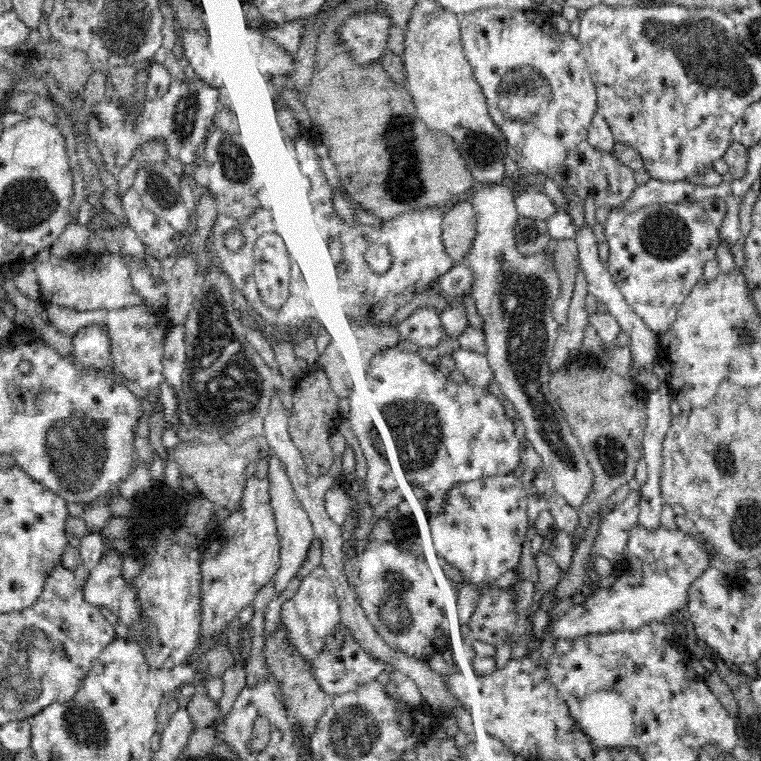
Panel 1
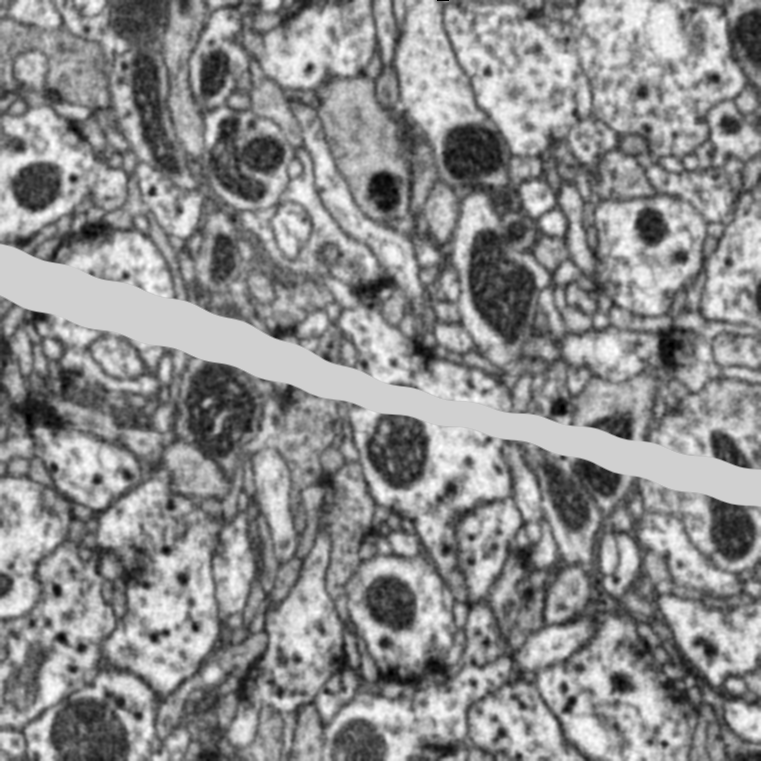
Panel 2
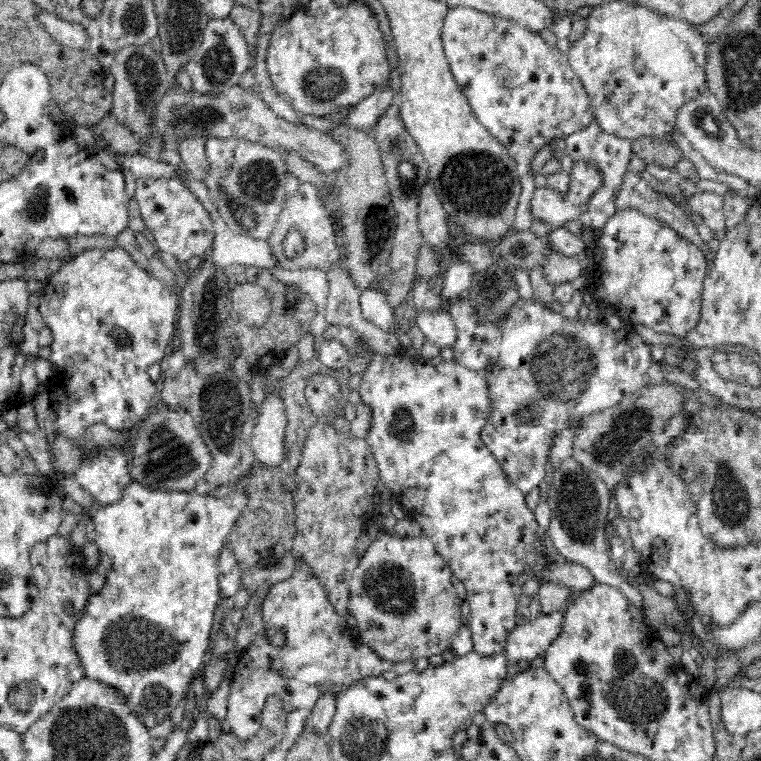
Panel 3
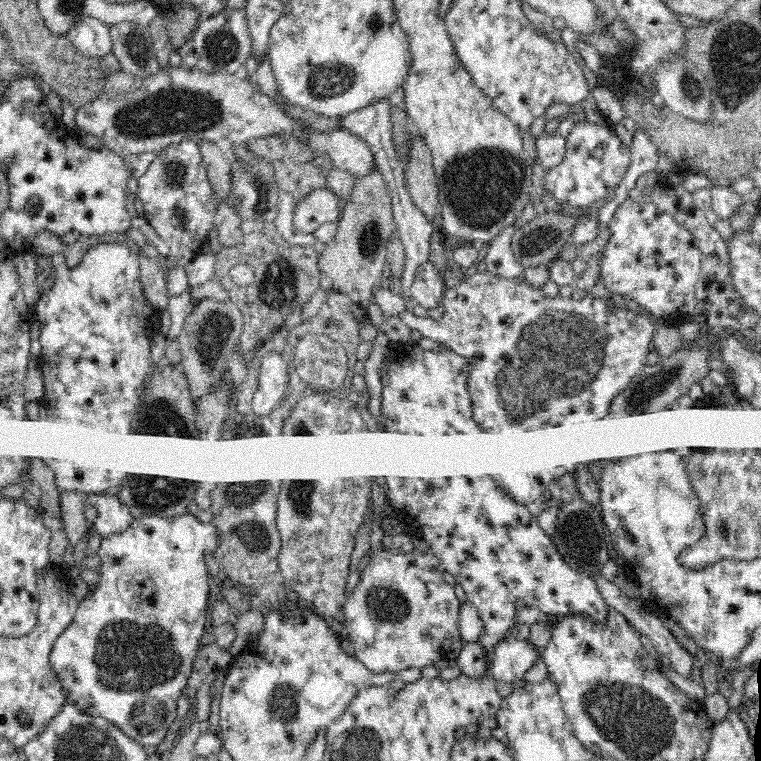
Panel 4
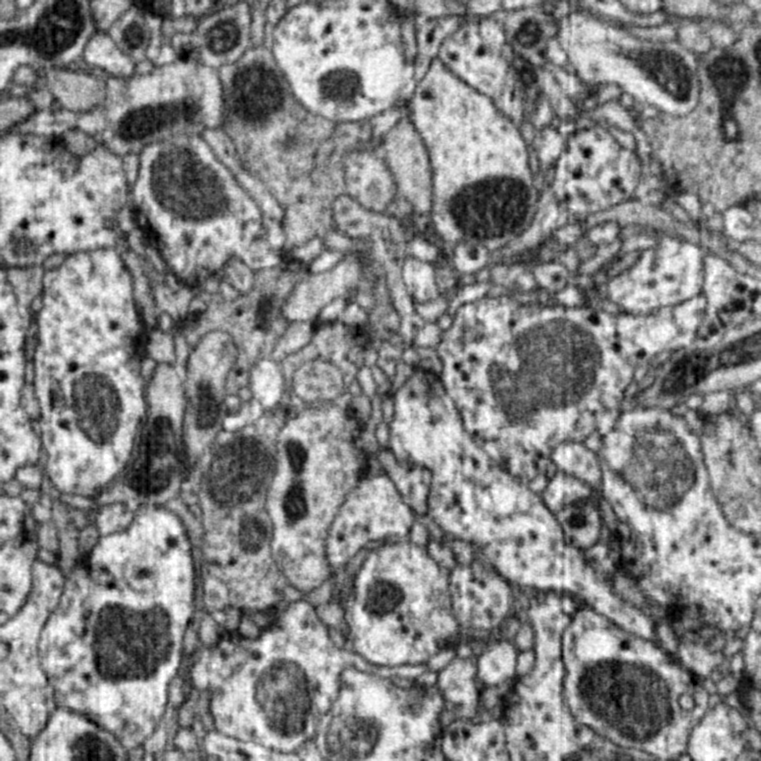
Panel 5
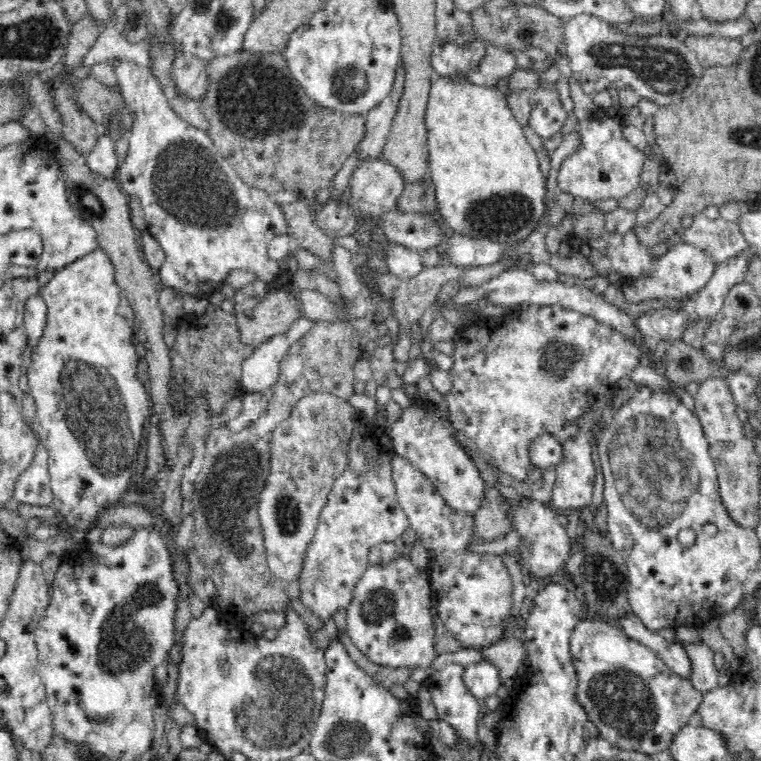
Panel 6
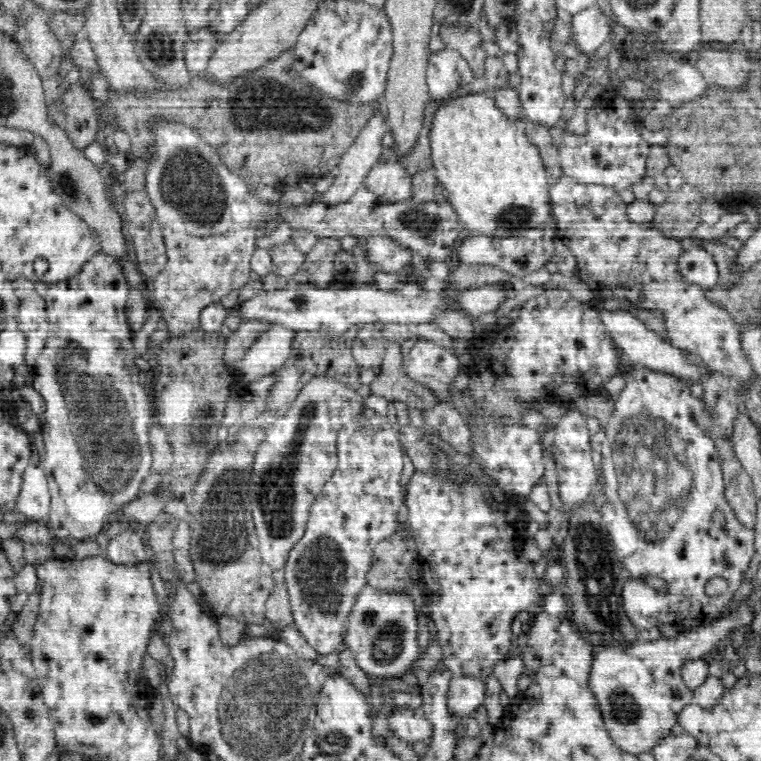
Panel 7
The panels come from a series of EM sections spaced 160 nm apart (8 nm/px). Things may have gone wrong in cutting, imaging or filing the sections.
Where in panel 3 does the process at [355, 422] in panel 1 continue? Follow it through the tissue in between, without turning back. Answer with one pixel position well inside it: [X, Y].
[426, 431]

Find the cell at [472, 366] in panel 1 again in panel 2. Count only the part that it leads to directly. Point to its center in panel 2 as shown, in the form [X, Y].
[452, 334]

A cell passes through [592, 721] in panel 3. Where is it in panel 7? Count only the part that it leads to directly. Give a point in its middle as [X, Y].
[641, 689]

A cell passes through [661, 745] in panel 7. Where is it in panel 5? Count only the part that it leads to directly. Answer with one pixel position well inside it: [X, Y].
[715, 743]

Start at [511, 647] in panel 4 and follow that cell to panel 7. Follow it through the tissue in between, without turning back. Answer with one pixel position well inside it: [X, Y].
[463, 695]

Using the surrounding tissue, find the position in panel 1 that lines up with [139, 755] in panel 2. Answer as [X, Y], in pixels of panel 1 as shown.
[134, 751]

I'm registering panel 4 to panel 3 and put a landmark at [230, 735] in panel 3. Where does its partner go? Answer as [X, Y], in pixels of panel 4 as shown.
[230, 746]

